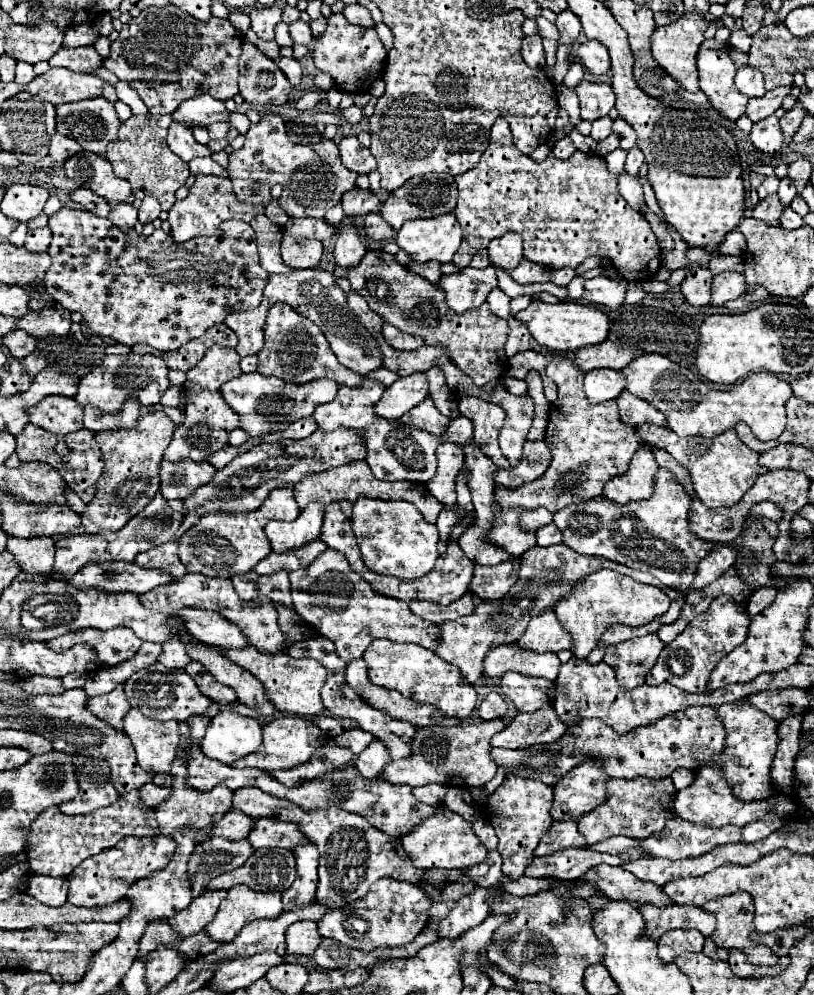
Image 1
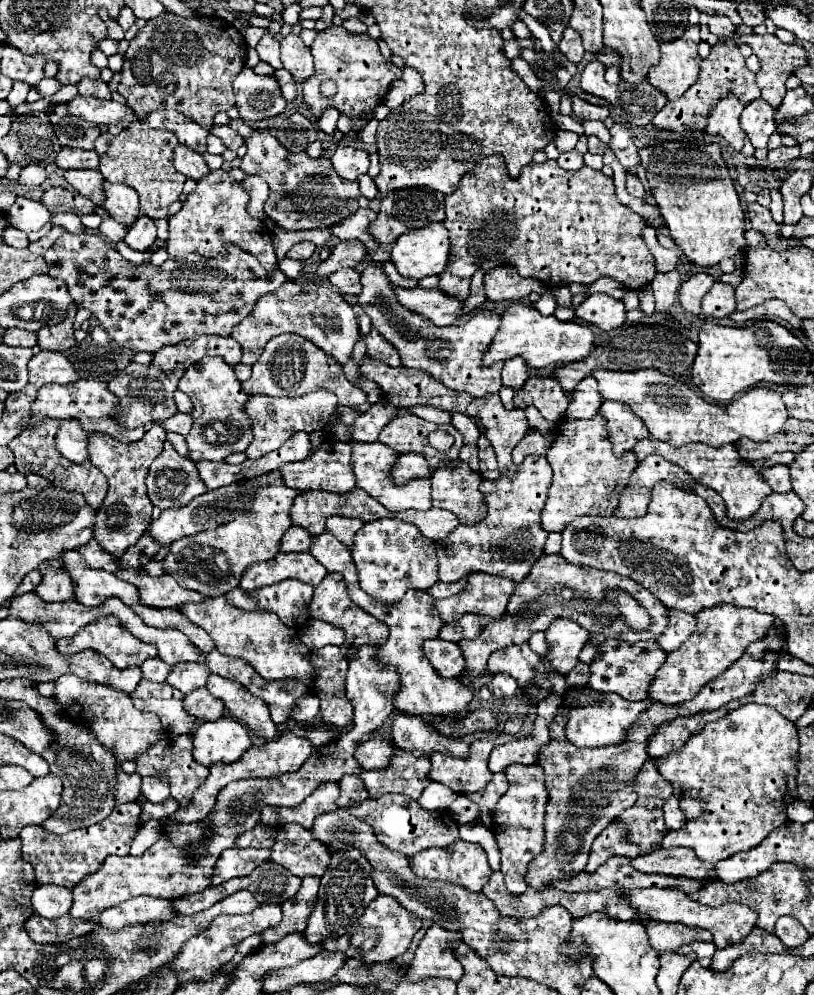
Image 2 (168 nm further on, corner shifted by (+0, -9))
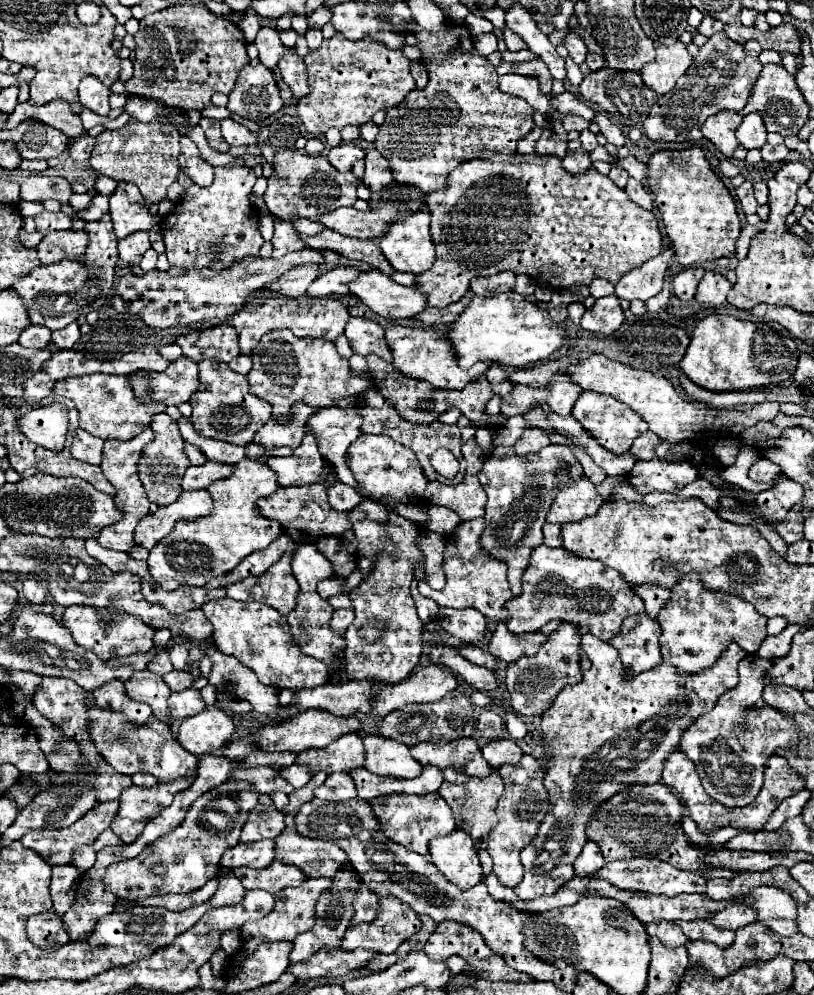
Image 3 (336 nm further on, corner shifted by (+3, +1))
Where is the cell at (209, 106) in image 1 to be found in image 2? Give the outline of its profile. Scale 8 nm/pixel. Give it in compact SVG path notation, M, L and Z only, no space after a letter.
M223 124L223 126L211 126L211 130L209 130L211 134L215 134L215 136L219 136L223 142L225 142L225 146L229 148L229 150L237 150L245 140L229 126L229 124Z

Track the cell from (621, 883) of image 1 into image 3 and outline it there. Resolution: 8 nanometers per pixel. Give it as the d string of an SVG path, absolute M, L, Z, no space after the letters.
M730 904L726 910L714 914L712 918L708 918L716 928L726 928L726 930L738 930L744 928L746 924L754 922L756 912L752 908L740 906L740 904Z

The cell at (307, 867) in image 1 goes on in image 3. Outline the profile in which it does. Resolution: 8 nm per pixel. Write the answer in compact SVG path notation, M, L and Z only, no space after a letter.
M306 878L298 888L286 888L286 890L280 890L276 894L276 906L274 910L262 918L260 922L244 922L244 926L240 928L242 930L242 942L240 942L240 948L244 952L254 952L256 946L264 944L264 942L292 942L298 934L302 932L308 932L312 926L314 926L314 920L316 920L316 902L320 898L322 892L330 890L332 886L332 880L328 882L326 878Z

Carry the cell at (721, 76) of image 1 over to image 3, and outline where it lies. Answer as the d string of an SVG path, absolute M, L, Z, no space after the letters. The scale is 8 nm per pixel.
M724 110L716 116L710 116L700 130L702 130L704 138L716 146L718 152L722 152L726 158L730 158L738 146L734 132L740 126L740 122L742 122L742 116L738 112Z

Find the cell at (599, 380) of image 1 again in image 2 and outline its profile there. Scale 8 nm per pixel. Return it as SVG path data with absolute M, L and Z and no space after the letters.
M587 376L573 390L573 400L571 400L569 408L567 408L567 414L573 416L573 418L587 420L587 418L593 418L597 414L599 404L603 404L603 398L599 396L595 378Z

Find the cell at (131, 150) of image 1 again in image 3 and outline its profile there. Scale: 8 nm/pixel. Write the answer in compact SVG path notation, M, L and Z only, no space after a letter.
M132 118L120 130L104 130L96 138L96 148L90 156L90 166L98 174L104 174L112 180L134 182L140 188L142 196L148 202L156 204L166 196L168 186L176 180L176 174L180 170L176 162L180 152L178 140L180 136L174 126L160 122L138 122Z

